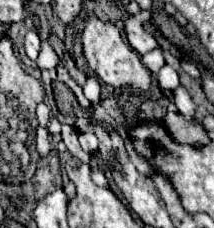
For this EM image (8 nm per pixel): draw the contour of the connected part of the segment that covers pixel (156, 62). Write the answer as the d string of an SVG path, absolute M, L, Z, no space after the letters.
M155 47L155 49L149 51L149 53L145 53L141 59L143 59L143 65L145 65L153 75L165 65L165 59L163 59L163 53L161 53L159 47Z

